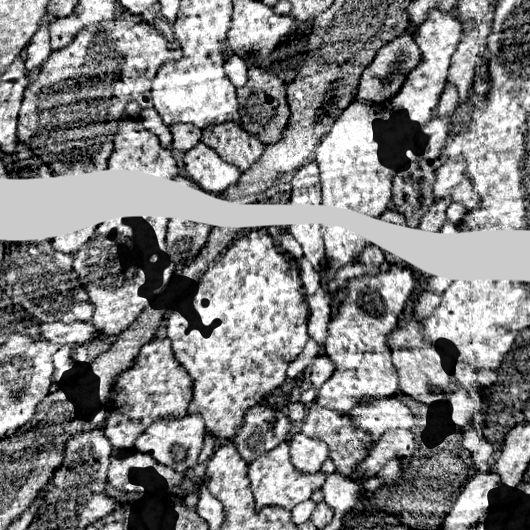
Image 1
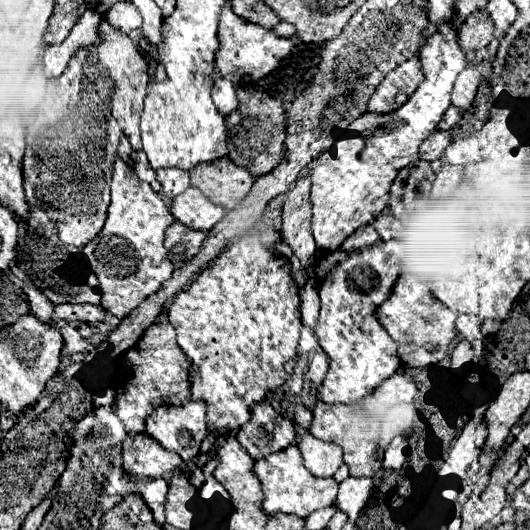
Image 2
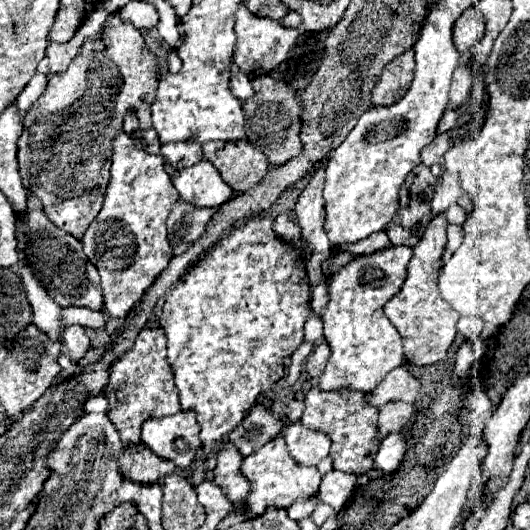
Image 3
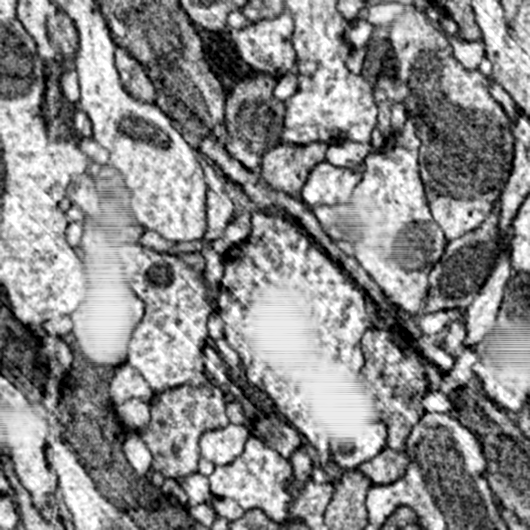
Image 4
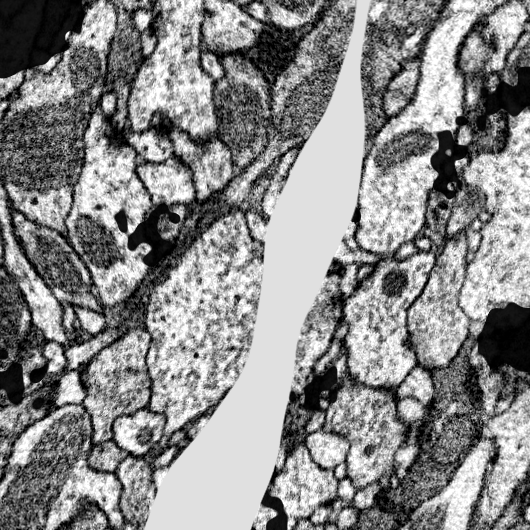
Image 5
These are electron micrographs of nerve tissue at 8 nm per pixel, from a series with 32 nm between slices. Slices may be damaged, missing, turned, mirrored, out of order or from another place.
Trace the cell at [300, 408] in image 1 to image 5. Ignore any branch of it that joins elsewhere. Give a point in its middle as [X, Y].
[316, 422]

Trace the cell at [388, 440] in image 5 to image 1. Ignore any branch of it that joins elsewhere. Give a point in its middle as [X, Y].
[347, 441]

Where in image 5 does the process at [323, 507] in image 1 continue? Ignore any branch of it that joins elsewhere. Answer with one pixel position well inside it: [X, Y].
[347, 519]

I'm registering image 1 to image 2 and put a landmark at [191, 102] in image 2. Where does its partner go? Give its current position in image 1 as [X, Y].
[207, 75]

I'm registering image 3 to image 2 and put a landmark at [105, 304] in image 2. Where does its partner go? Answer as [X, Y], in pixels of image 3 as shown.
[103, 305]

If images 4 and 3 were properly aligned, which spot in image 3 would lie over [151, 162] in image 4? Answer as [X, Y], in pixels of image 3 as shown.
[378, 162]

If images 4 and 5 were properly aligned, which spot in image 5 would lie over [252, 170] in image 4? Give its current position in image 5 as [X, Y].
[241, 166]

